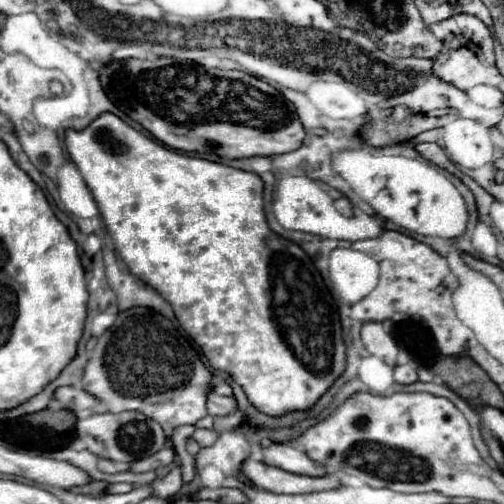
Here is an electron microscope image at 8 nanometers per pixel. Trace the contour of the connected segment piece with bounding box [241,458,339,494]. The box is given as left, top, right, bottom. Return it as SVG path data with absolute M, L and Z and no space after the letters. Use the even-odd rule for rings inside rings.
M247 458L241 464L241 470L257 488L263 488L275 494L305 494L305 492L317 492L317 490L331 490L339 486L339 480L335 474L327 474L321 478L299 476L251 458Z

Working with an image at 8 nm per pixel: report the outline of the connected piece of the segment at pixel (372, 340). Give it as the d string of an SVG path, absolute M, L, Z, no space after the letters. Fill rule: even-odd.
M367 322L361 330L361 340L363 340L363 346L367 348L369 354L385 360L391 368L397 366L397 344L395 340L385 332L383 324L379 322Z

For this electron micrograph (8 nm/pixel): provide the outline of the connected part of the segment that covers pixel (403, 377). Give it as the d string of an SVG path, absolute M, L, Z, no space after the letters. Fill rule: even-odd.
M409 364L397 366L395 368L395 382L399 382L399 384L413 384L413 382L417 382L417 372Z

